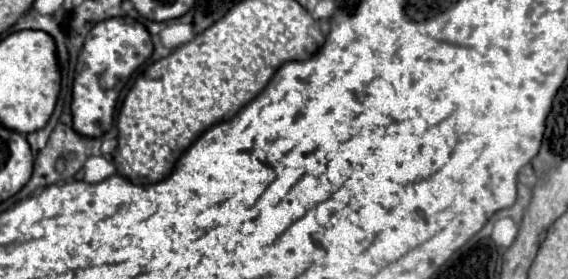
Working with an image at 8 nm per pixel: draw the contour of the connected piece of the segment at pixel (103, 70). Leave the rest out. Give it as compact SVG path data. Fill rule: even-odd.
M127 16L109 18L99 24L87 34L85 46L79 54L79 62L75 68L75 82L73 82L73 126L79 134L99 138L103 136L113 124L113 112L117 104L115 86L121 78L131 76L147 58L153 54L153 42L147 28Z

